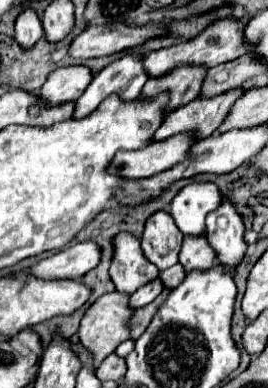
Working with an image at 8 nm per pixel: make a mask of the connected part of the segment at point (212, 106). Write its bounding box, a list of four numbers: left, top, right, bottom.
[155,88,245,140]

